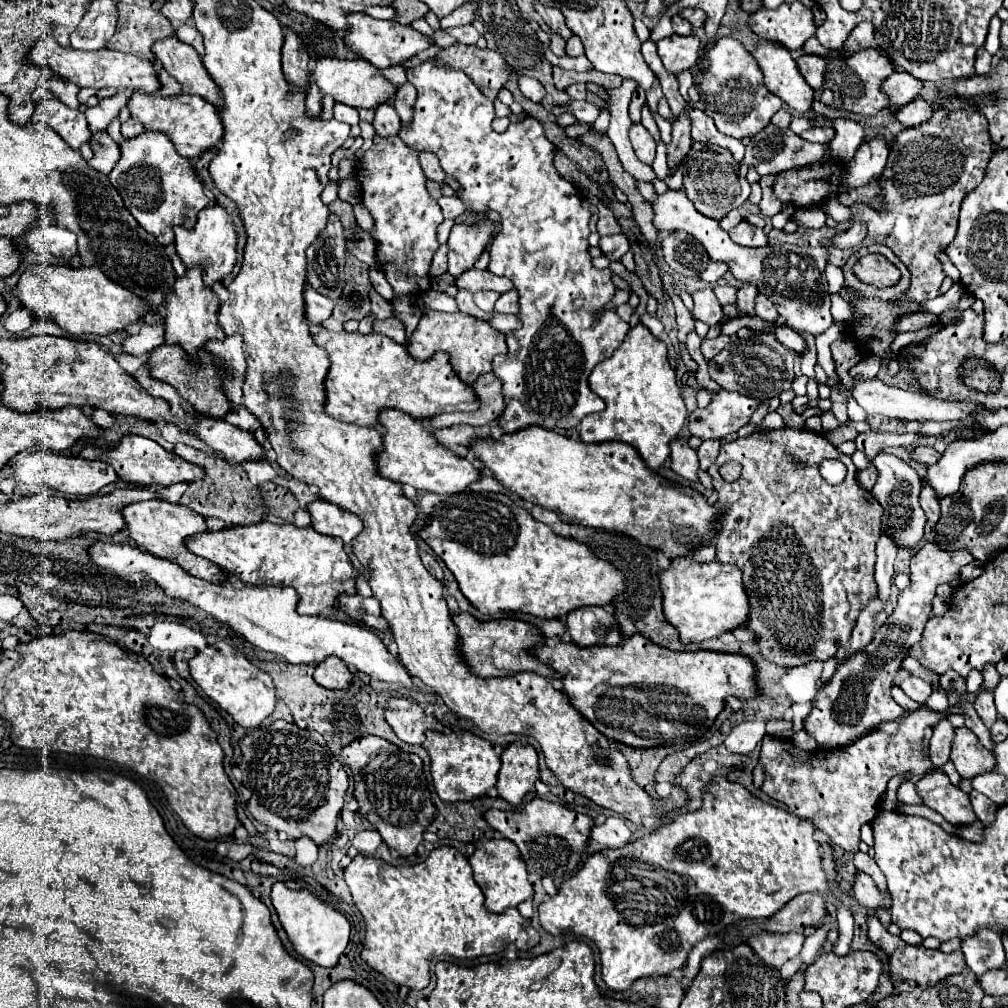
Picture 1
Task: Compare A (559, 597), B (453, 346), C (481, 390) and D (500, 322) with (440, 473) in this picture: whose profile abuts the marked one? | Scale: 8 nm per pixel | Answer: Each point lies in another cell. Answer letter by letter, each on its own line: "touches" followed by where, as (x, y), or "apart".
A: touches (458, 492)
B: apart
C: touches (427, 427)
D: apart

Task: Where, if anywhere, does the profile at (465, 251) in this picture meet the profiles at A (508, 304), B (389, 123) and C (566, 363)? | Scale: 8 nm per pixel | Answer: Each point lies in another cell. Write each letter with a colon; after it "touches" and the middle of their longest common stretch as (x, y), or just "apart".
A: apart
B: apart
C: touches (494, 234)

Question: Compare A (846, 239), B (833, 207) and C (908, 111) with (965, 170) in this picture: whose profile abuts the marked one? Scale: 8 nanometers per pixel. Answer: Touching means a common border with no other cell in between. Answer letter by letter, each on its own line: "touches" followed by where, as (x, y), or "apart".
A: touches (866, 230)
B: touches (851, 212)
C: touches (923, 123)

